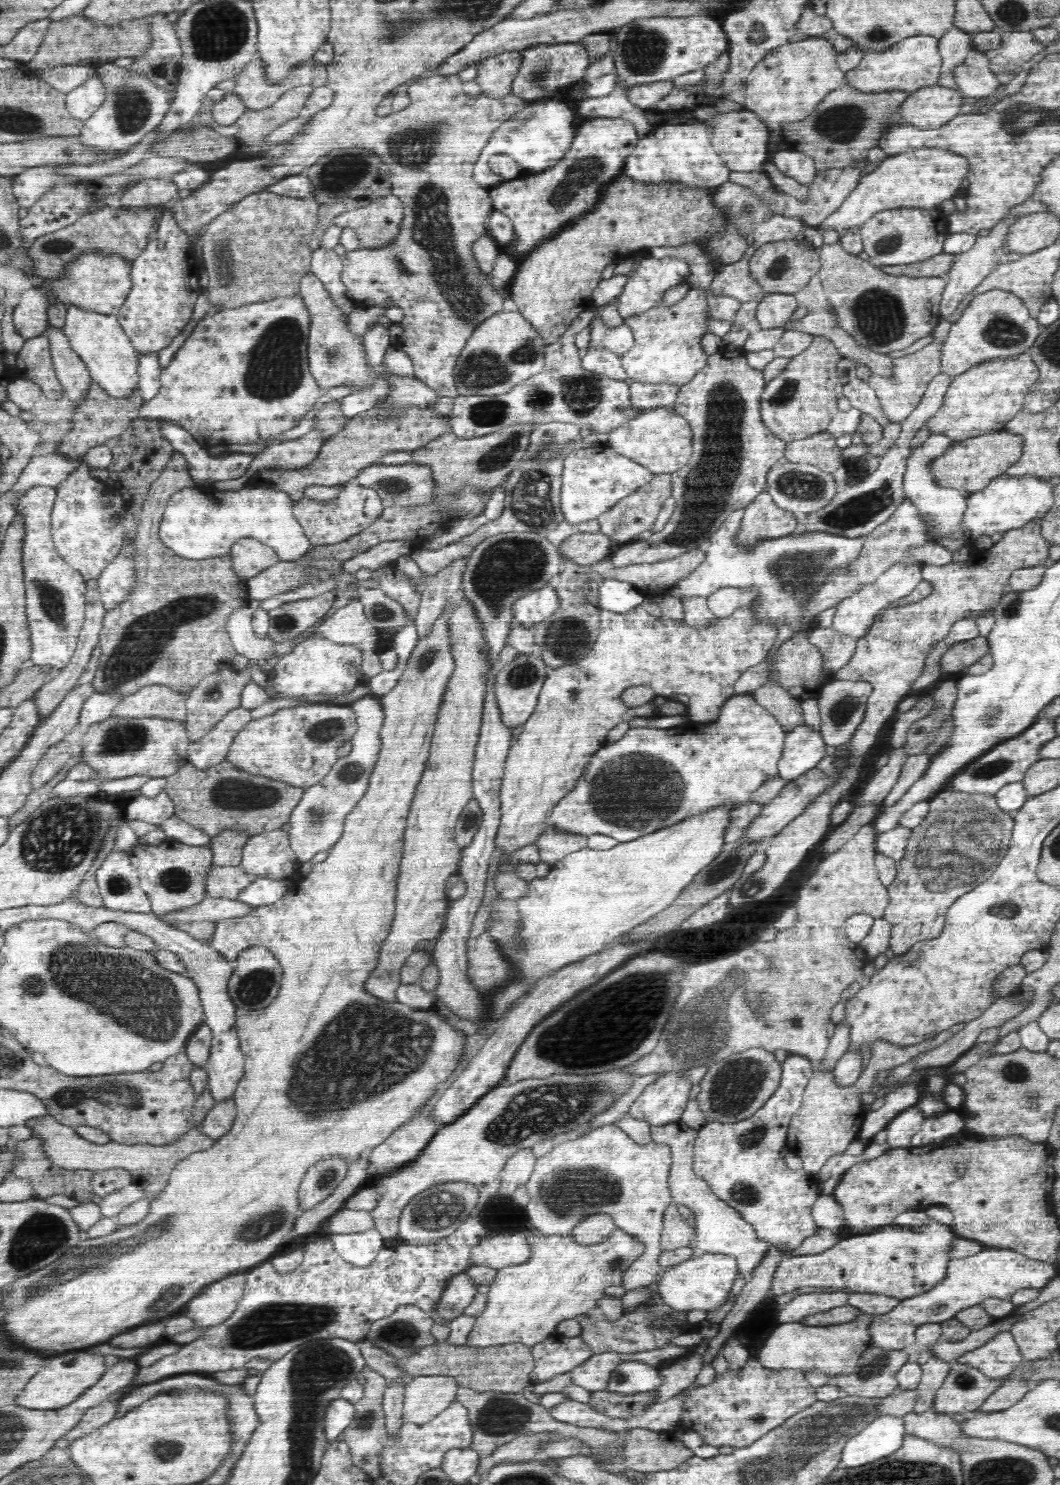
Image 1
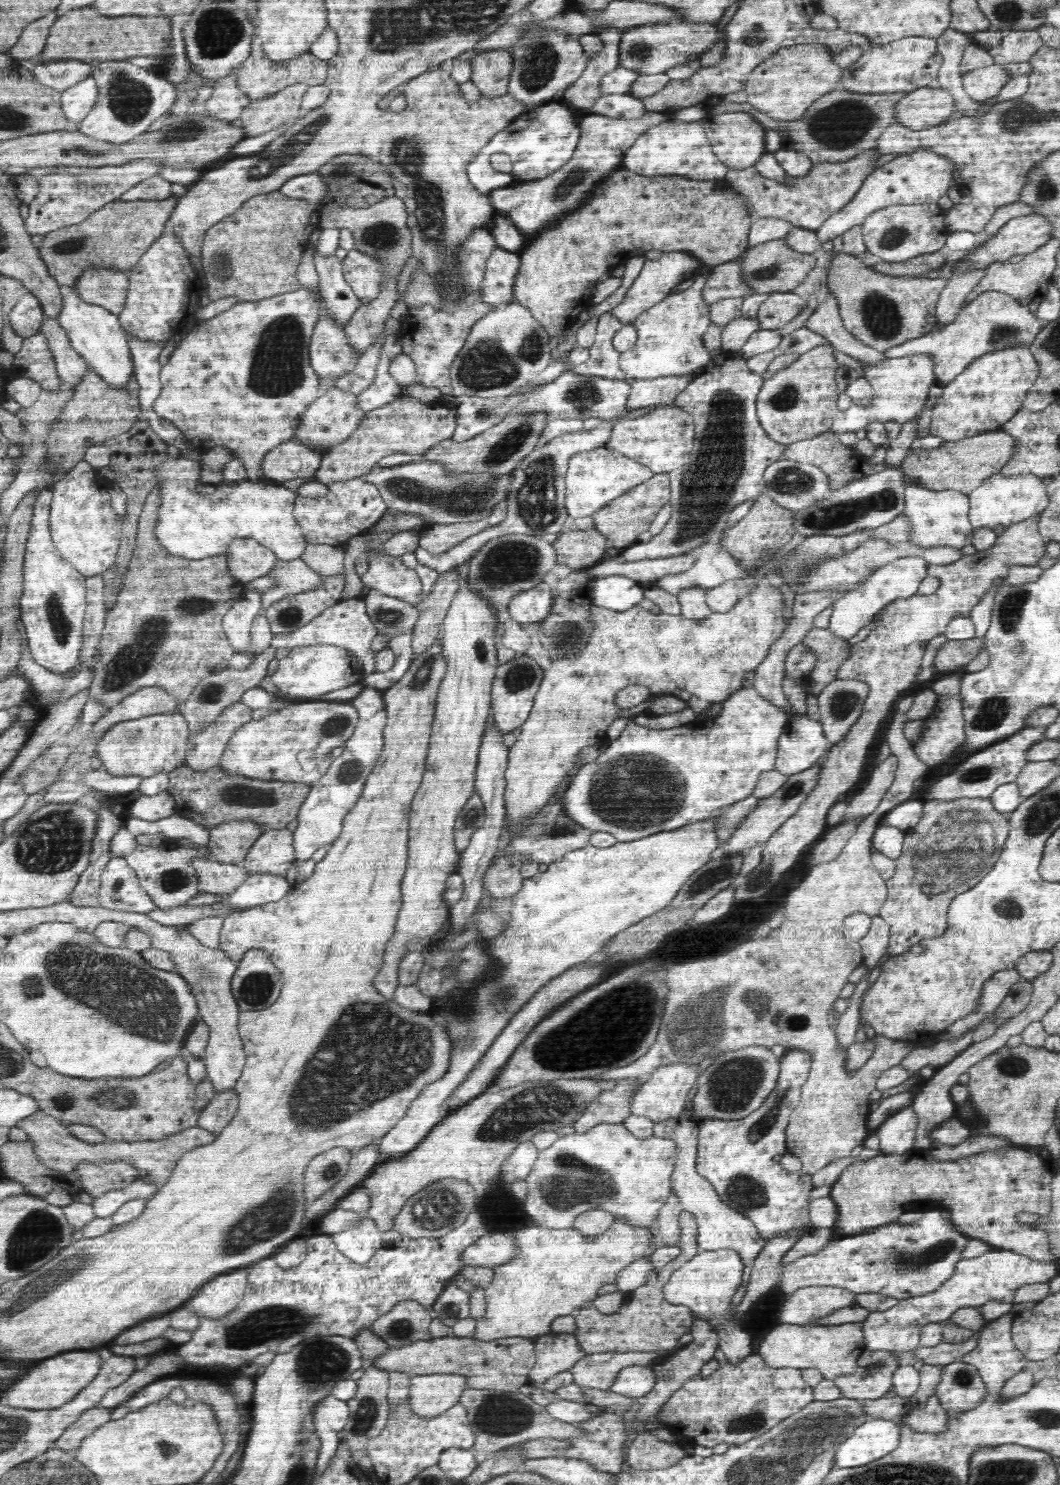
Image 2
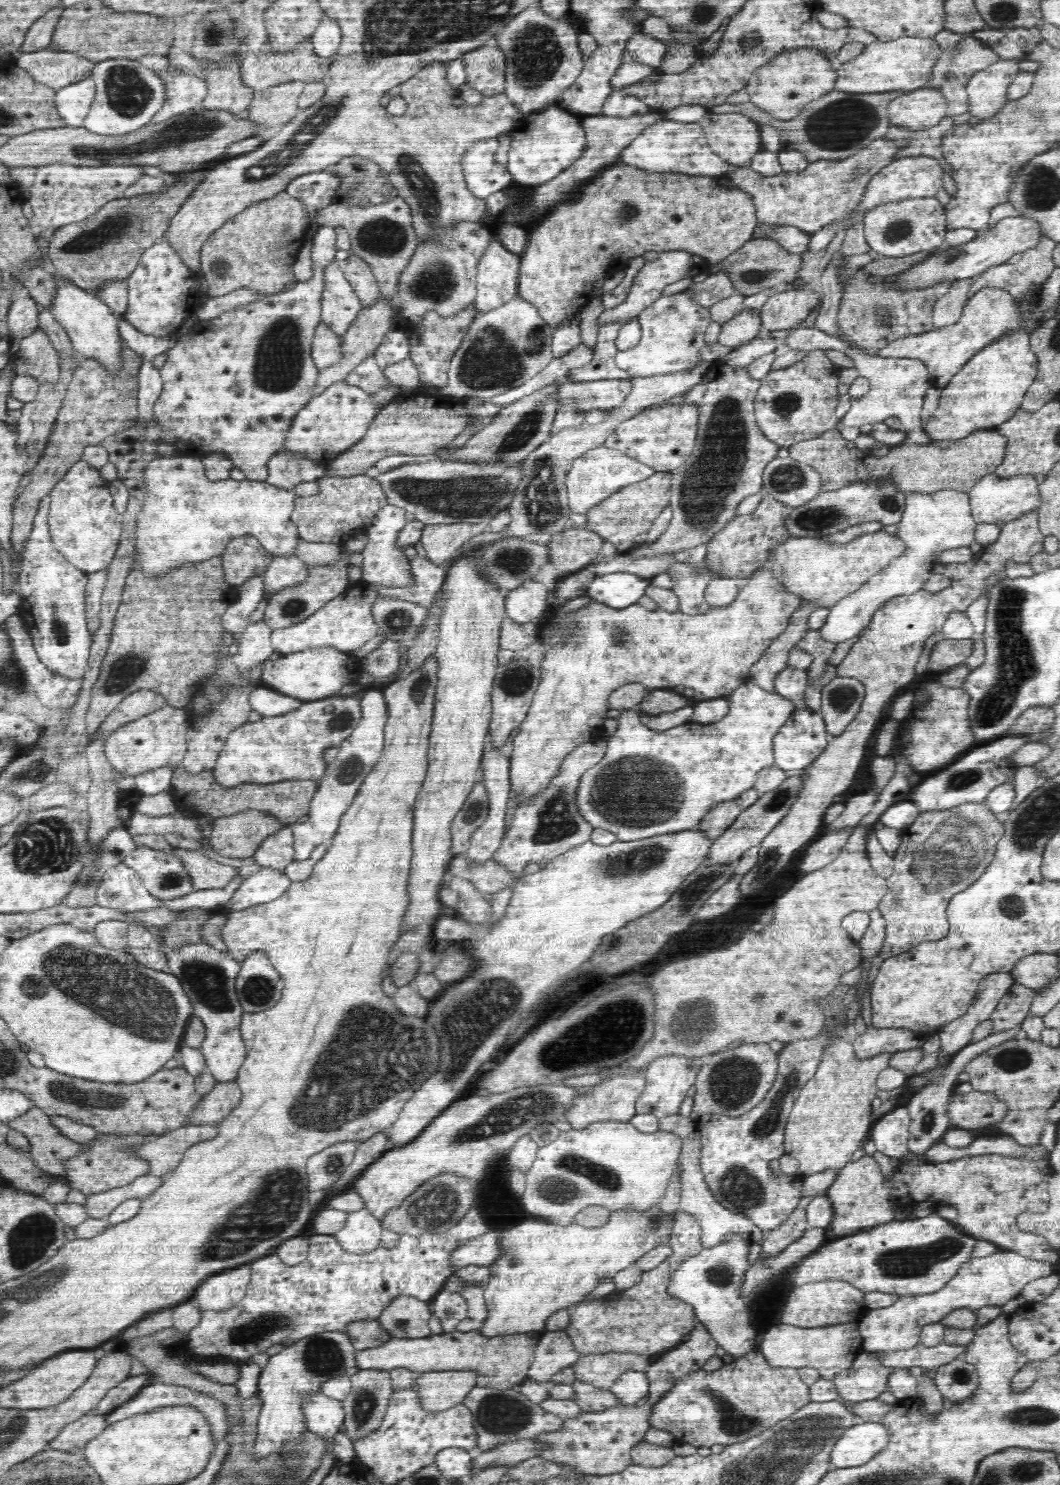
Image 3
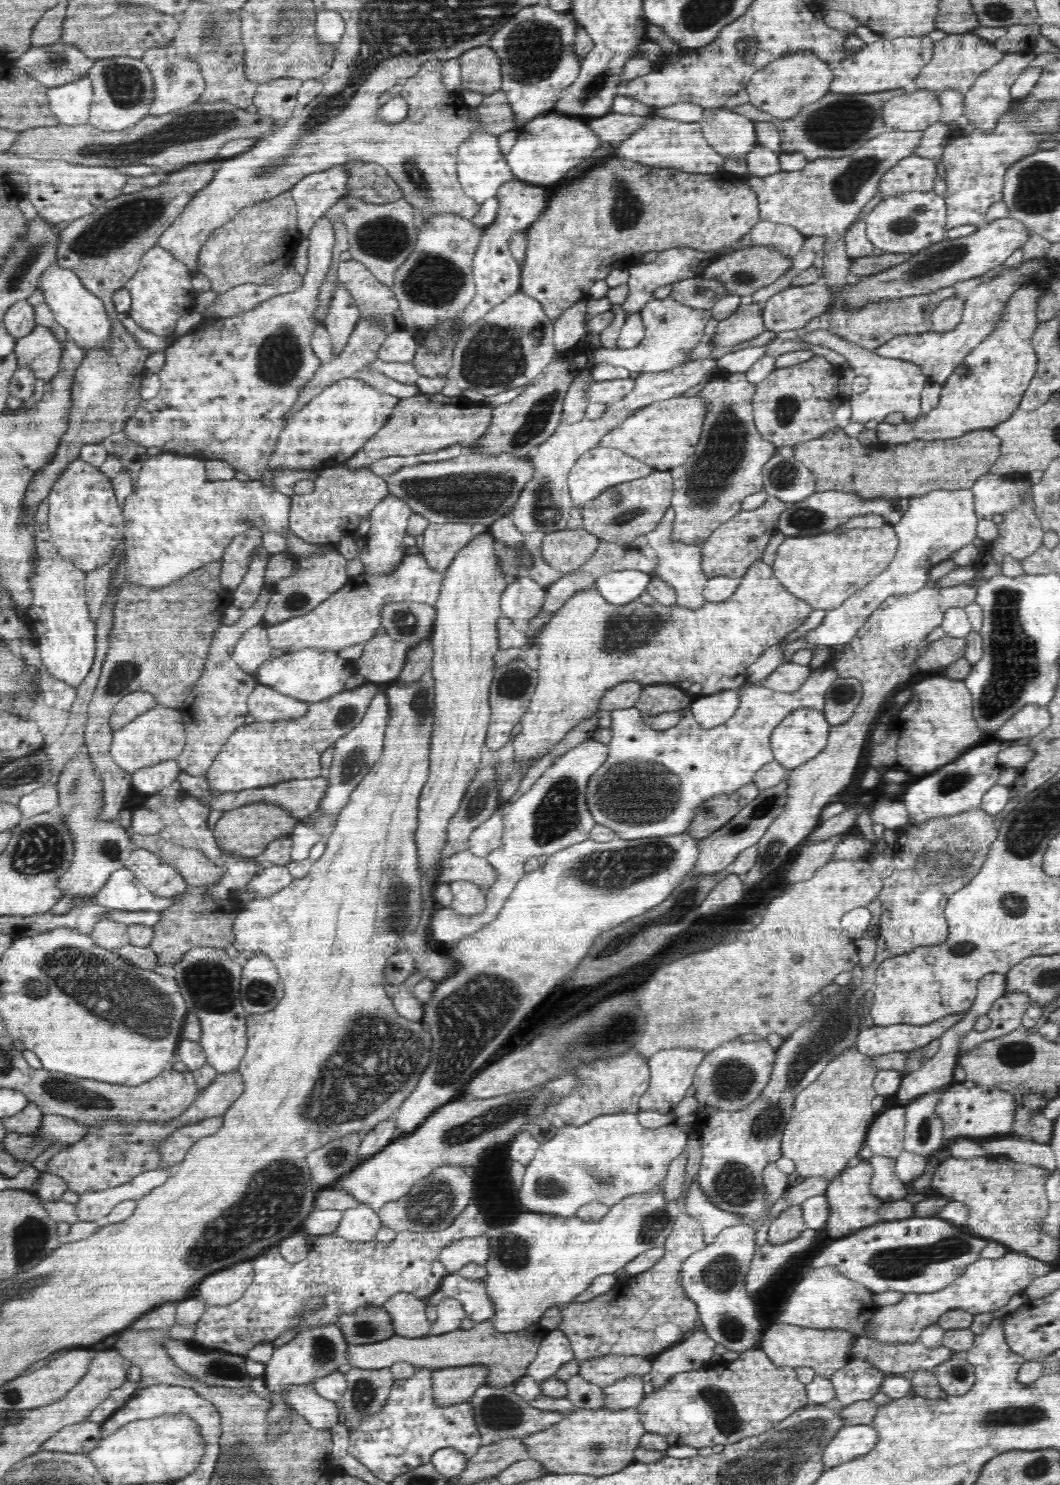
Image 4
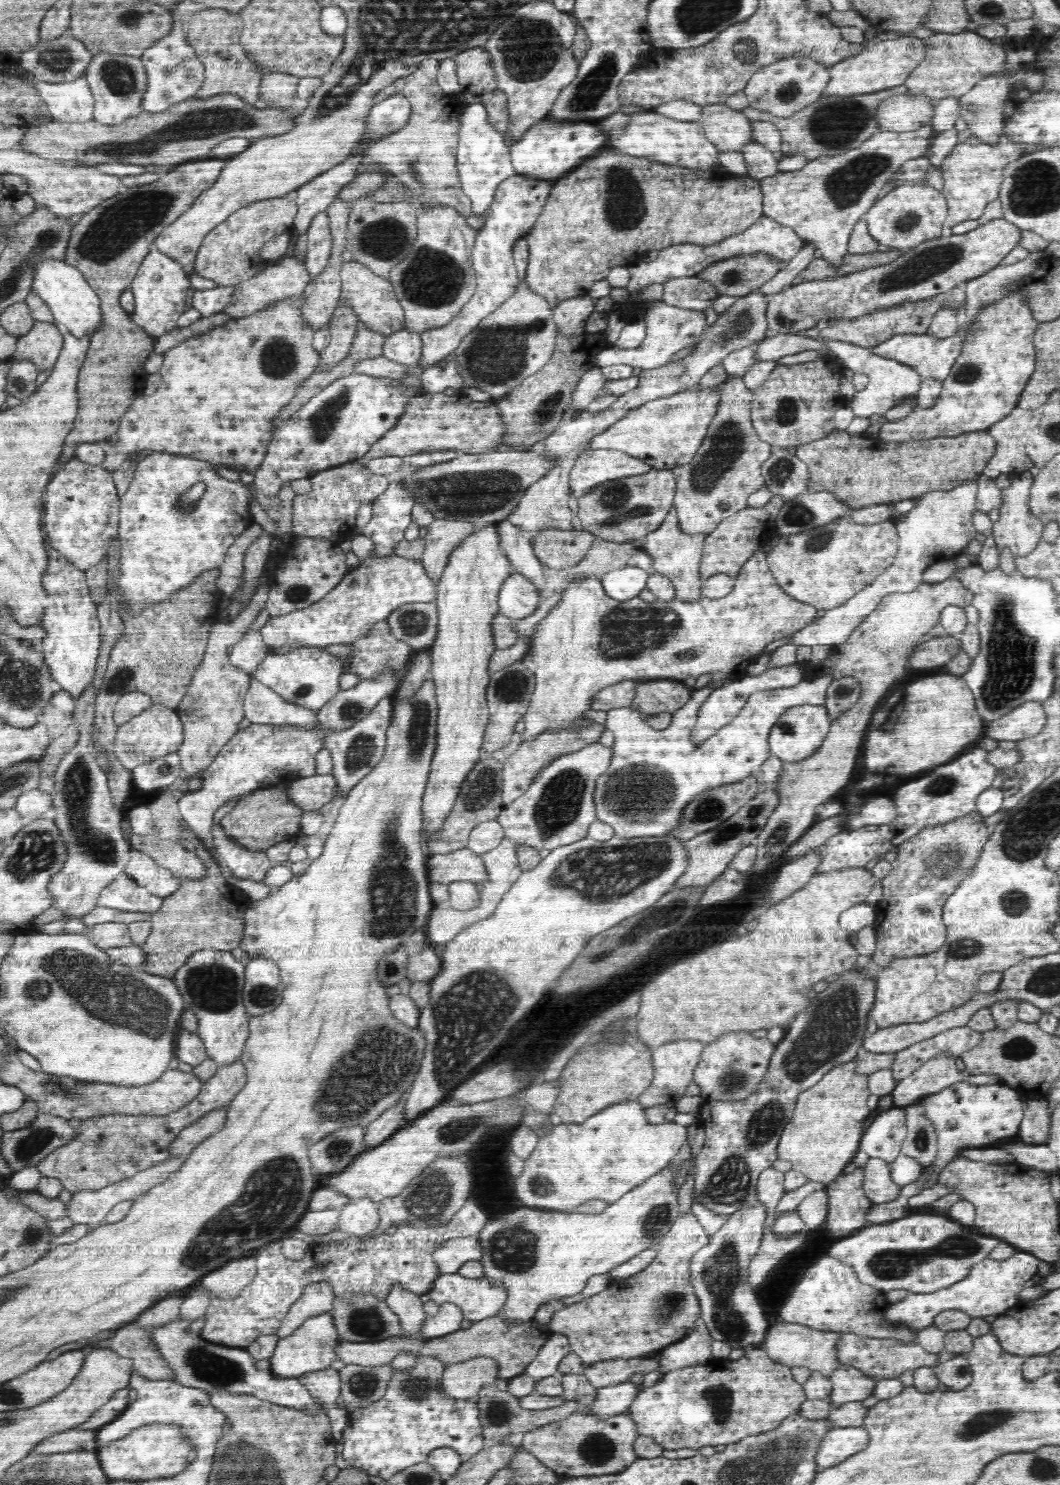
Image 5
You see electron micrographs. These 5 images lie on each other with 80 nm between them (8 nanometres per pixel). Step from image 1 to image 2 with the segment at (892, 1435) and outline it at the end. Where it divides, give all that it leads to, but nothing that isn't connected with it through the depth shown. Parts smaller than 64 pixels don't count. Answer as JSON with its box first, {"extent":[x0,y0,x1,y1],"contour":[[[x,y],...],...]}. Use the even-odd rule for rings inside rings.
{"extent":[836,1418,900,1468],"contour":[[[882,1418],[864,1422],[836,1450],[836,1465],[854,1468],[870,1464],[899,1448],[900,1425]]]}

